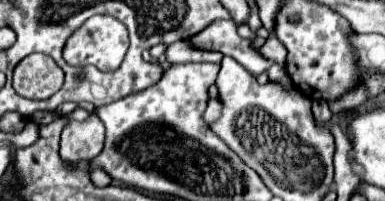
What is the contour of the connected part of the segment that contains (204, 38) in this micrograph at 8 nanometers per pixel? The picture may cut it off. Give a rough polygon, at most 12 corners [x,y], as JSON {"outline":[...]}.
{"outline":[[232,20],[210,24],[188,42],[232,56],[254,76],[272,66],[238,36]]}

